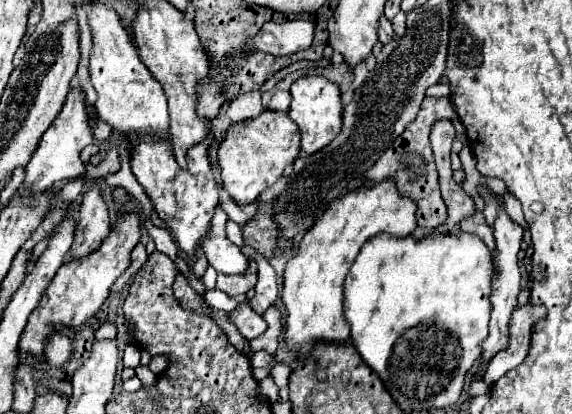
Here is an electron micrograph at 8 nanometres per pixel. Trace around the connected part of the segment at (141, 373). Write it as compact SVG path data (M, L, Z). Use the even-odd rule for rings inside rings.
M138 365L138 367L136 367L136 377L142 381L142 387L144 387L144 389L150 389L150 387L156 383L156 379L158 379L158 377L156 377L148 367L144 367L144 365Z

